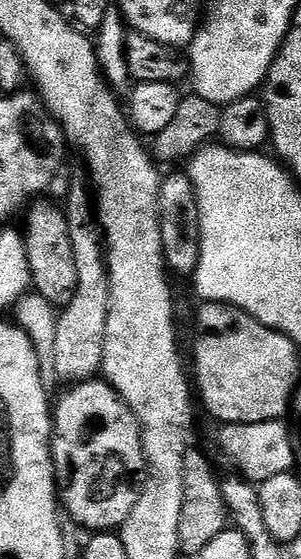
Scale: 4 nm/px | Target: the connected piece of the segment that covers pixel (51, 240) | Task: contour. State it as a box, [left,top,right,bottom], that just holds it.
[22,199,77,304]

